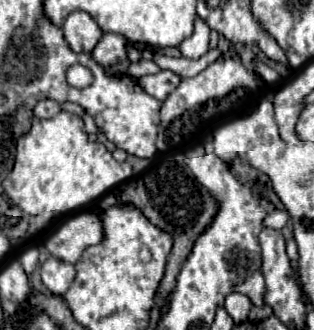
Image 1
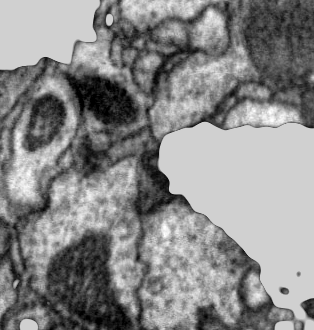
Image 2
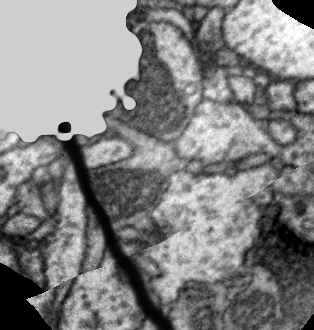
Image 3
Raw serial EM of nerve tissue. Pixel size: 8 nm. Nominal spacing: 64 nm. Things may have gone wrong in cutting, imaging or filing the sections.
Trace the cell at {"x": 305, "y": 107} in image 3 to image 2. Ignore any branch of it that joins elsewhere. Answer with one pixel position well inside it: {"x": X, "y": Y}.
{"x": 209, "y": 33}

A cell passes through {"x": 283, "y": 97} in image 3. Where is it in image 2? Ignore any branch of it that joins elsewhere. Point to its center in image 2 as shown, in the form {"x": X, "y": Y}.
{"x": 172, "y": 31}

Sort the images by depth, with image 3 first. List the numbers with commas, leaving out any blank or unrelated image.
3, 1, 2

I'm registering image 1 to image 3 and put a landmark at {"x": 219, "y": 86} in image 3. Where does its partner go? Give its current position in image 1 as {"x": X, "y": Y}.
{"x": 157, "y": 84}

